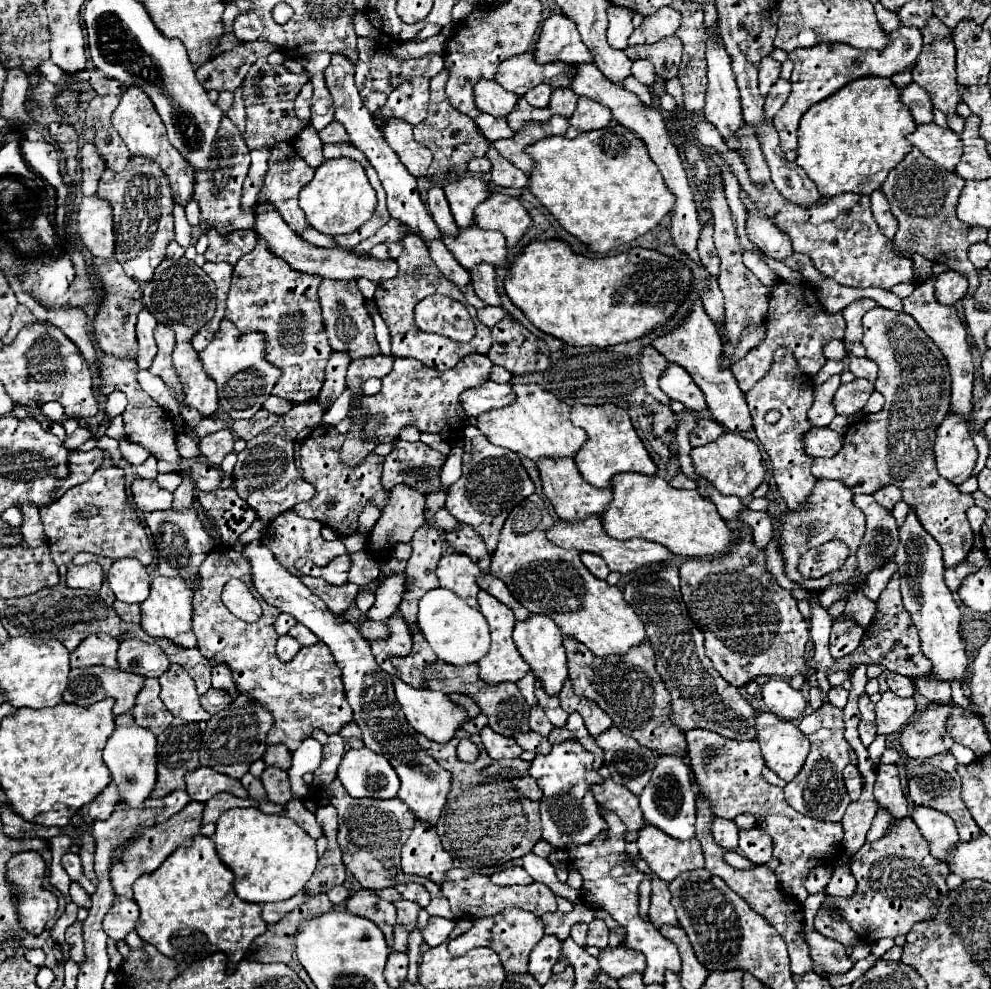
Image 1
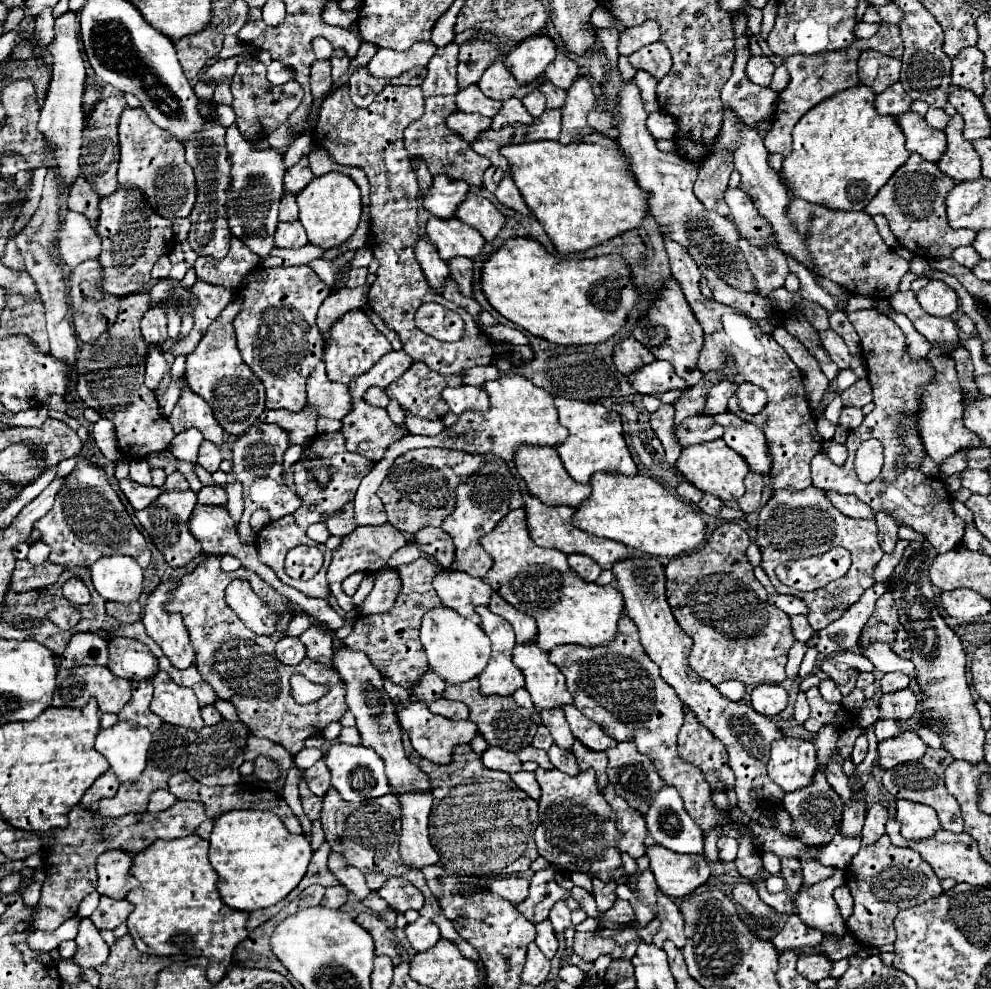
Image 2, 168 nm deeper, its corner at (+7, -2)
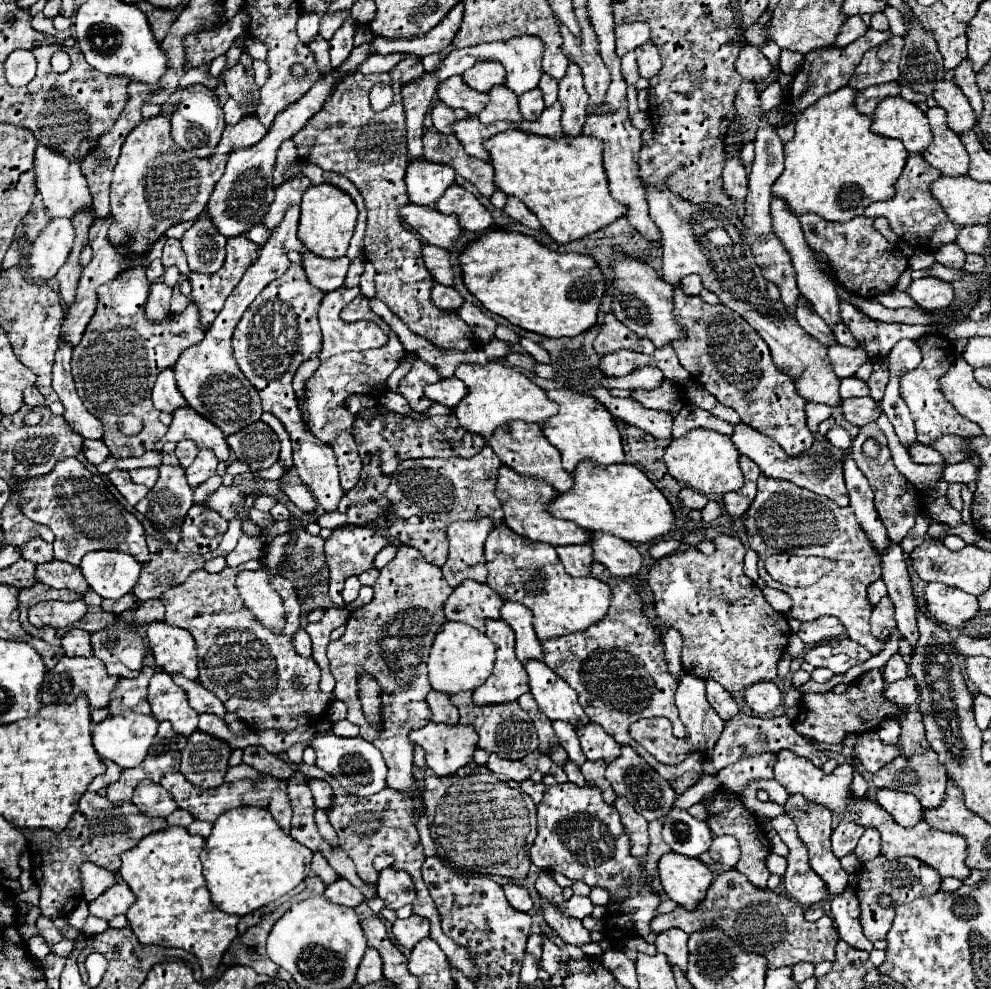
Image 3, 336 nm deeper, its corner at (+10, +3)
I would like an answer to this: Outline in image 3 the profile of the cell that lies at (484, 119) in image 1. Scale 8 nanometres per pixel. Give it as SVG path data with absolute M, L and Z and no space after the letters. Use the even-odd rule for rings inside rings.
M437 103L431 111L431 119L433 119L433 127L439 131L439 133L445 133L445 135L453 135L453 123L459 121L459 119L467 119L469 113L463 111L463 109L451 109L447 107L445 103Z

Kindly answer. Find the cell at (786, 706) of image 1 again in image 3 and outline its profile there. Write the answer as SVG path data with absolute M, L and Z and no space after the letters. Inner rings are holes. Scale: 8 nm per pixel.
M759 681L745 689L745 701L757 715L767 715L781 705L783 693L773 681Z

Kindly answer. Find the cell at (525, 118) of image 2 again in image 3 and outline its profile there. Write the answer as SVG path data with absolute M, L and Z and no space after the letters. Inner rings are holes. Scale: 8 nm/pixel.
M497 85L489 91L489 105L479 113L479 119L481 123L489 125L493 121L499 121L499 119L509 119L509 121L515 121L519 123L521 121L521 113L519 113L519 97L507 89L505 85Z

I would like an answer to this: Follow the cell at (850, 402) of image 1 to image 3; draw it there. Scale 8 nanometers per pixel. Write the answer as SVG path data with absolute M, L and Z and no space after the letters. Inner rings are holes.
M845 377L841 381L841 387L839 387L839 393L843 399L847 397L867 397L871 391L869 391L869 385L857 377Z

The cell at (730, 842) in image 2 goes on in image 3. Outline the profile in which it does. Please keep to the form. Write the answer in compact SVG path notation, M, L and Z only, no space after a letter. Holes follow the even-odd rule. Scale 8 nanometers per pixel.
M721 835L721 837L715 837L713 839L711 849L709 849L709 855L717 863L723 863L727 867L735 867L735 863L739 861L741 851L739 851L737 841L731 835Z

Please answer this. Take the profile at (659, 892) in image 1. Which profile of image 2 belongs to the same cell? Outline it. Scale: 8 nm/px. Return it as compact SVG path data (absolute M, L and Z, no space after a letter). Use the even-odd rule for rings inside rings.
M660 894L658 902L656 902L656 908L658 908L656 918L662 922L662 926L660 926L658 934L654 936L654 944L658 948L662 948L666 940L672 940L678 948L684 948L684 942L686 942L684 918L682 918L678 906L668 896Z

